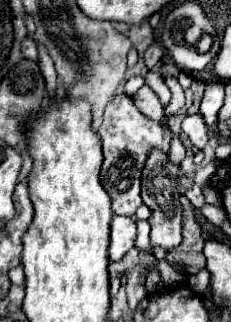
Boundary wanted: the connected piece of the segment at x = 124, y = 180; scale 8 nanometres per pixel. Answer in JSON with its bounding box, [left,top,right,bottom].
[99,94,167,216]

